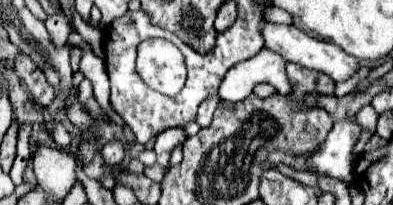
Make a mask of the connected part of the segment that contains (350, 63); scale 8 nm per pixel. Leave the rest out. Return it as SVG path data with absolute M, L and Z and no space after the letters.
M266 22L264 28L262 28L262 36L264 36L266 48L272 50L272 52L278 52L286 62L294 62L294 64L300 64L300 66L304 66L304 68L324 72L324 74L328 74L334 82L348 80L348 78L356 72L356 68L358 68L358 60L352 58L350 54L344 54L344 50L342 50L340 46L336 46L336 44L332 44L332 42L326 42L326 40L310 38L308 34L304 34L304 32L298 30L296 26Z

